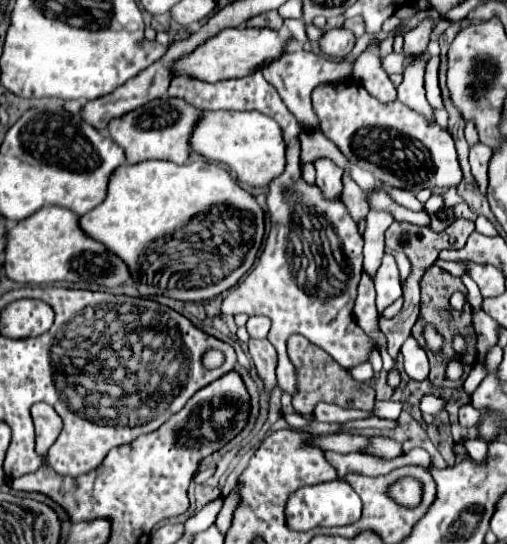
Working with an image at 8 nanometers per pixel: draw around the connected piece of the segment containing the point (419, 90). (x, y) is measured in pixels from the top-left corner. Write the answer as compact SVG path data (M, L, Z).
M420 54L418 58L410 60L406 58L406 68L404 68L404 80L398 86L398 100L418 114L426 118L426 122L436 122L434 118L434 108L426 100L426 90L424 90L424 72L426 72L426 62L430 60L428 54Z

